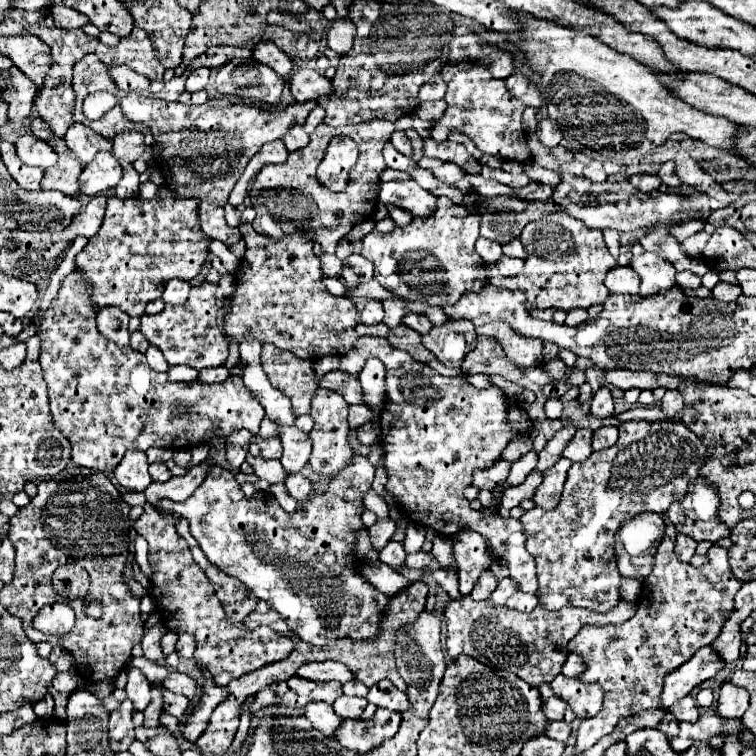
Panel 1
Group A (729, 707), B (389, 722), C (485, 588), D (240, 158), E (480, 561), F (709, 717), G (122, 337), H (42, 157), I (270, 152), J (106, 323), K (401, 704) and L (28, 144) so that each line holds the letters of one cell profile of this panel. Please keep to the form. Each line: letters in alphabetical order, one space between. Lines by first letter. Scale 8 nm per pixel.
A
B
C
D
E
F
G J
H L
I
K

